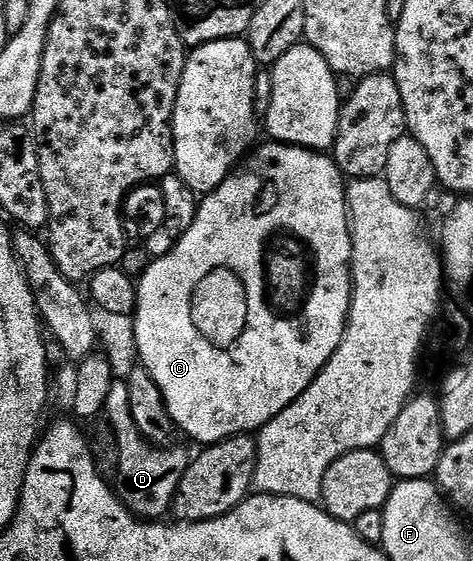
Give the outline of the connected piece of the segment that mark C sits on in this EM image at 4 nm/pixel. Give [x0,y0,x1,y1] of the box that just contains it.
[132,142,354,446]

